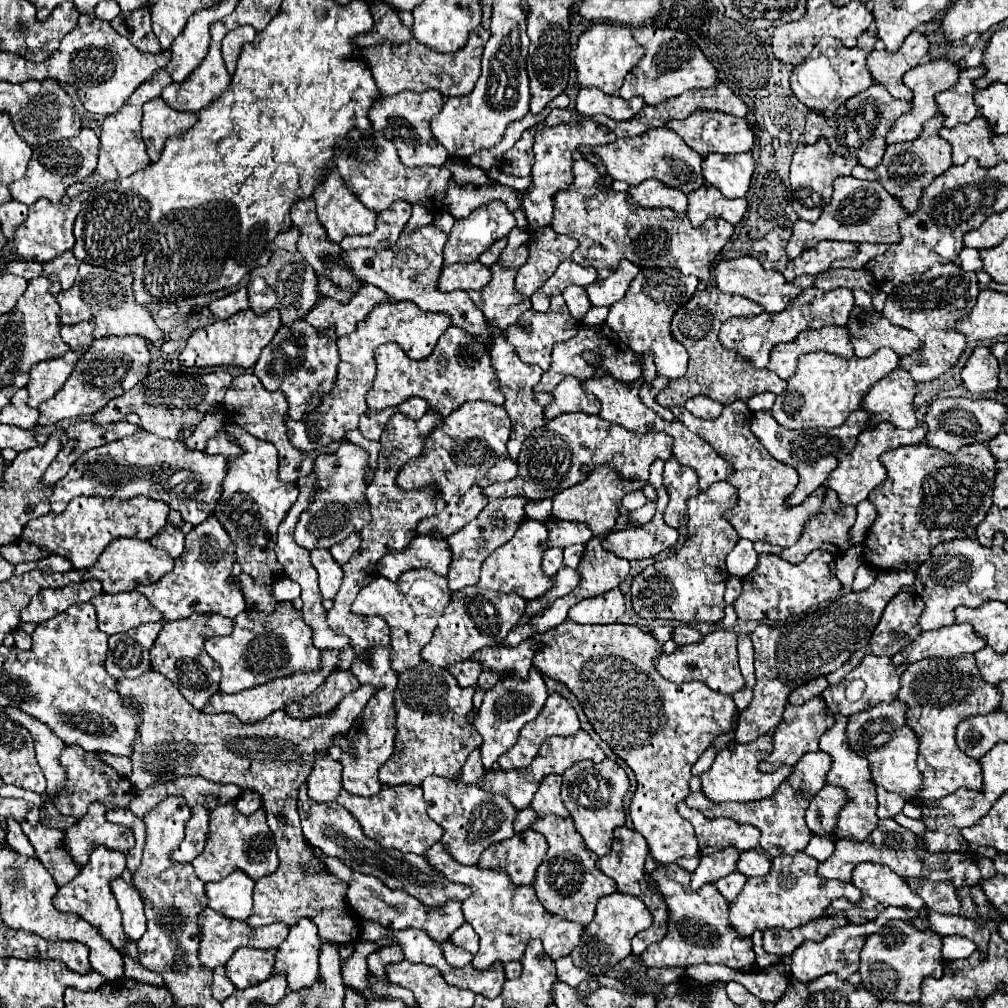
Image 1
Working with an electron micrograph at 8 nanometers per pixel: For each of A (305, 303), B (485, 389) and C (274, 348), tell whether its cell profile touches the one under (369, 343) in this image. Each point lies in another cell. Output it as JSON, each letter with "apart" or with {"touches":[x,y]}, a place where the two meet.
{"A":"apart","B":{"touches":[405,355]},"C":{"touches":[329,390]}}

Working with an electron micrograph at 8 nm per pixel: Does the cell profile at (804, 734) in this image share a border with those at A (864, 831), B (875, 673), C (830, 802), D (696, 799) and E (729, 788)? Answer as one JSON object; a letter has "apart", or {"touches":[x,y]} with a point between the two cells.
{"A":{"touches":[827,730]},"B":{"touches":[825,704]},"C":"apart","D":{"touches":[803,754]},"E":{"touches":[767,757]}}

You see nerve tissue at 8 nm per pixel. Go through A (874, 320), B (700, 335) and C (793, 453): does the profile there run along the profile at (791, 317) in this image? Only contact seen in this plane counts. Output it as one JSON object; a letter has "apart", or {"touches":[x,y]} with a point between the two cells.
{"A":{"touches":[849,316]},"B":{"touches":[734,351]},"C":"apart"}

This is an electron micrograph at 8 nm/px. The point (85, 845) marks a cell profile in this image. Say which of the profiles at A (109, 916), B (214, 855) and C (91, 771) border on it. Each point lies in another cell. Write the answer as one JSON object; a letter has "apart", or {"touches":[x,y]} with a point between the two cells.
{"A":{"touches":[104,846]},"B":"apart","C":{"touches":[89,806]}}

